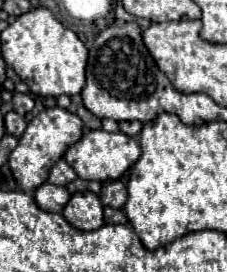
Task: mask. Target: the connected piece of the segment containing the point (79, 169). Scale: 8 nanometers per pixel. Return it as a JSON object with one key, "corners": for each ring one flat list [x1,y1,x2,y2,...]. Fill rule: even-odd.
{"corners":[[96,129,96,131,84,133,84,137,66,151,64,159,70,163,70,167,74,167,74,171,78,173,80,179,106,183,106,181,120,179,138,161,140,153,142,153,142,149,134,137,128,137,120,131,108,133,104,129]]}

